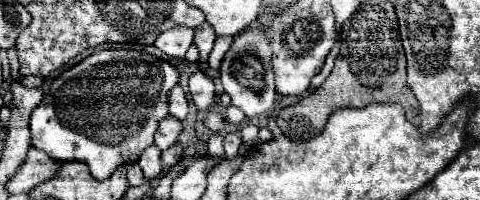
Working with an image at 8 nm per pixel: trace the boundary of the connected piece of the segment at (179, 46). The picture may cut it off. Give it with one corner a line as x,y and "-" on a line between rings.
173,27
169,31
163,31
155,39
155,47
161,49
167,57
183,59
189,45
193,43
193,35
195,35
195,29
191,27

